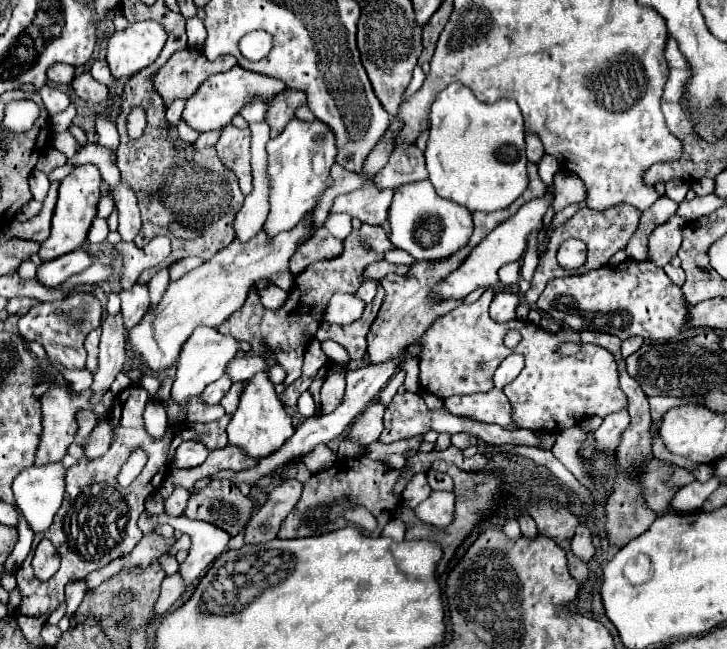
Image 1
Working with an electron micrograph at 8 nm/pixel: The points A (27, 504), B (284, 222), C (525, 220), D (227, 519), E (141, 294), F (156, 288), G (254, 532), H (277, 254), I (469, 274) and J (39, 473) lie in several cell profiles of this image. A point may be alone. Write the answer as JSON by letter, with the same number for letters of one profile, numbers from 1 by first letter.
{"A":1,"B":2,"C":3,"D":4,"E":5,"F":6,"G":7,"H":8,"I":3,"J":1}

